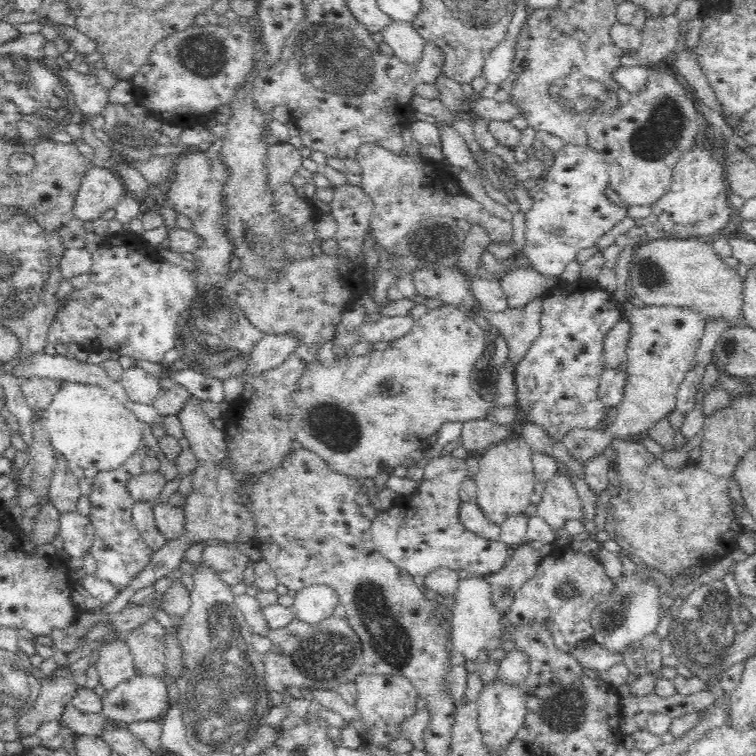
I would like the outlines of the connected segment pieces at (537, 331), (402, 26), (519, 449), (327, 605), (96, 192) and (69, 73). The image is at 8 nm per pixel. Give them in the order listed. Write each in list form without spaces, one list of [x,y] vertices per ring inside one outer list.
[[[540,294],[518,309],[506,309],[499,313],[482,312],[491,326],[498,328],[506,337],[513,365],[518,364],[527,347],[541,334],[543,302],[544,294]]]
[[[390,18],[382,28],[383,42],[392,47],[393,54],[406,61],[415,61],[425,42],[414,28],[413,21]]]
[[[518,432],[497,443],[490,445],[478,458],[479,470],[472,478],[477,487],[478,503],[486,511],[488,517],[501,524],[511,514],[523,514],[531,504],[535,490],[535,471],[533,467],[533,449]]]
[[[326,583],[311,584],[296,591],[295,602],[291,606],[295,618],[308,624],[318,624],[334,614],[339,603],[338,591]]]
[[[92,167],[82,178],[82,184],[78,189],[71,213],[73,218],[80,220],[80,222],[90,222],[95,218],[100,218],[105,210],[117,204],[120,198],[126,193],[123,183],[110,174],[107,170]]]
[[[54,67],[54,71],[62,77],[75,98],[75,106],[82,116],[92,118],[104,112],[108,102],[108,90],[103,88],[94,74],[80,74],[75,69]]]

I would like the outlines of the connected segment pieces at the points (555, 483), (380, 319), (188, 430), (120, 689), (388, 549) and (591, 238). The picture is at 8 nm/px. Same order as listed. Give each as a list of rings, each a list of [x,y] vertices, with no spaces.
[[[560,473],[548,482],[542,501],[536,506],[536,514],[554,535],[565,530],[568,520],[584,517],[584,506],[578,492],[569,479]]]
[[[410,314],[380,315],[364,324],[358,330],[358,335],[361,340],[368,340],[368,342],[372,343],[376,341],[392,342],[409,334],[416,321],[416,318],[410,316]]]
[[[190,393],[176,418],[182,425],[184,438],[188,439],[189,446],[194,450],[199,464],[204,461],[222,458],[226,443],[223,439],[223,430],[213,426],[213,420],[207,416],[204,401]]]
[[[144,673],[122,681],[114,690],[106,691],[102,696],[102,704],[104,717],[126,724],[141,720],[161,720],[171,708],[168,686],[163,677]]]
[[[452,455],[430,460],[425,466],[425,474],[417,490],[403,496],[402,504],[410,510],[418,510],[422,520],[436,522],[416,522],[408,526],[408,522],[398,522],[393,517],[395,512],[378,510],[371,520],[371,535],[376,552],[418,580],[440,565],[485,575],[498,572],[511,557],[513,546],[500,538],[481,537],[462,522],[460,508],[463,502],[459,493],[461,485],[468,479],[467,468],[465,459],[456,459]]]
[[[566,145],[558,150],[555,161],[547,172],[544,185],[537,189],[535,196],[532,197],[530,210],[524,213],[525,244],[519,252],[523,255],[524,265],[536,270],[542,276],[571,275],[578,251],[595,246],[600,237],[627,214],[627,209],[620,209],[618,205],[608,201],[604,195],[608,179],[609,168],[606,159],[596,150],[575,145]]]

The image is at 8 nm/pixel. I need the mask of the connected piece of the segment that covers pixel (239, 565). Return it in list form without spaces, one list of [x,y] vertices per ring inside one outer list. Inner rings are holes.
[[[211,541],[202,549],[202,559],[231,585],[244,581],[244,569],[250,557],[251,553],[245,546],[234,548],[226,542]]]

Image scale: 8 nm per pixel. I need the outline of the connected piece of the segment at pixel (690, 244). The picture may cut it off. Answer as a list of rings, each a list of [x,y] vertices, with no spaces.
[[[659,238],[638,243],[629,264],[627,288],[630,297],[638,297],[645,306],[696,307],[705,318],[724,315],[726,319],[740,318],[743,278],[722,266],[720,256],[712,245],[696,238]]]

